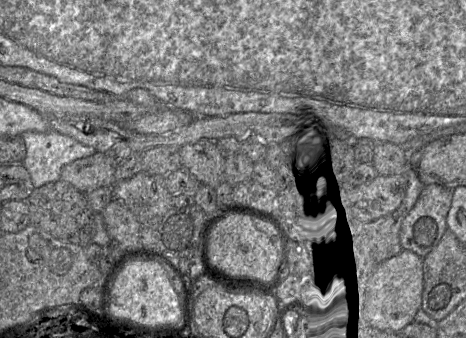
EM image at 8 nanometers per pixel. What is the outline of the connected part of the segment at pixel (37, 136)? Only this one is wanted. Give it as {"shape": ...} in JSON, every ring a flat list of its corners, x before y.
{"shape":[[53,129,47,132,27,131,21,137,26,146,22,164,30,174,34,189,60,180,66,165,97,153,93,147]]}

